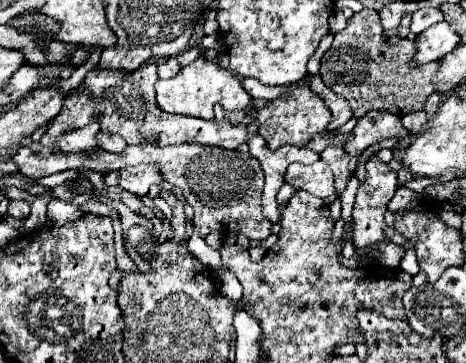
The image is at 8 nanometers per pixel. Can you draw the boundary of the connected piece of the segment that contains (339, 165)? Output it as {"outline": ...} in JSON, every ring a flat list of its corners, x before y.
{"outline":[[329,145,321,153,321,159,333,169,333,173,335,173,335,191,337,191,337,195,341,195,347,187,349,177,353,175,349,171,349,155,343,151,343,147,331,147]]}

